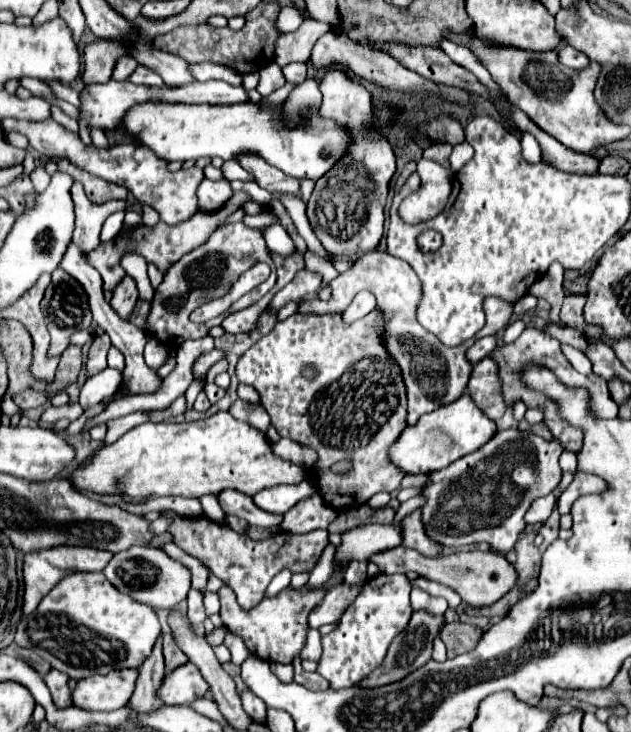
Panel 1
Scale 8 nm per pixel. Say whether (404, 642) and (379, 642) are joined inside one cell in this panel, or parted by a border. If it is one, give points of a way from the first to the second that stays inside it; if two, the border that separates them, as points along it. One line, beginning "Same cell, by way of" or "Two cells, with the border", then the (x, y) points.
Two cells, with the border (358, 686), (375, 669), (378, 669), (378, 666), (381, 666), (382, 660), (385, 660), (393, 639), (409, 624), (414, 611)

